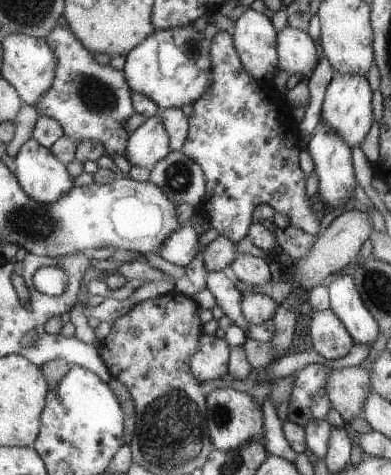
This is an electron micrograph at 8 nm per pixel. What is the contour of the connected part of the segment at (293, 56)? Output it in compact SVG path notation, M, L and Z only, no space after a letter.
M286 26L278 31L278 67L289 75L298 74L307 78L312 73L318 58L313 39L307 32Z

